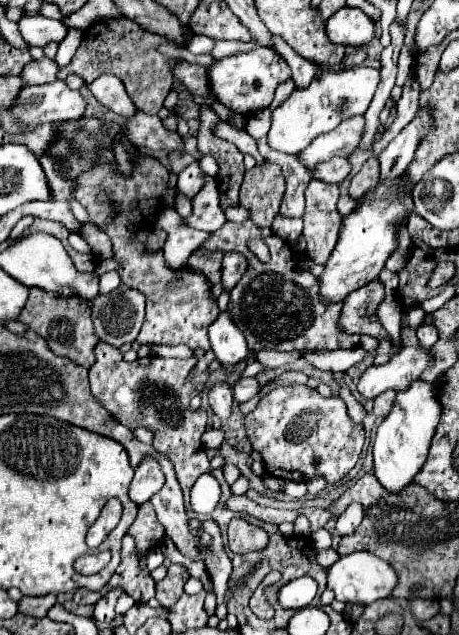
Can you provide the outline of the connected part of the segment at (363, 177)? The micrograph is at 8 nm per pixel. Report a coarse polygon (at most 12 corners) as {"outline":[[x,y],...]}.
{"outline":[[370,159],[352,177],[350,197],[362,197],[380,179],[378,159]]}

